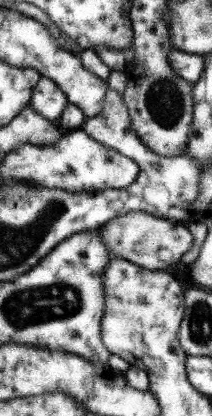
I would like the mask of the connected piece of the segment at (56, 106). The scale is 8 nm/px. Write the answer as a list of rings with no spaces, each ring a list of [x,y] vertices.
[[[42,76],[31,91],[31,108],[43,118],[57,123],[63,109],[68,105],[64,92],[50,78]]]

